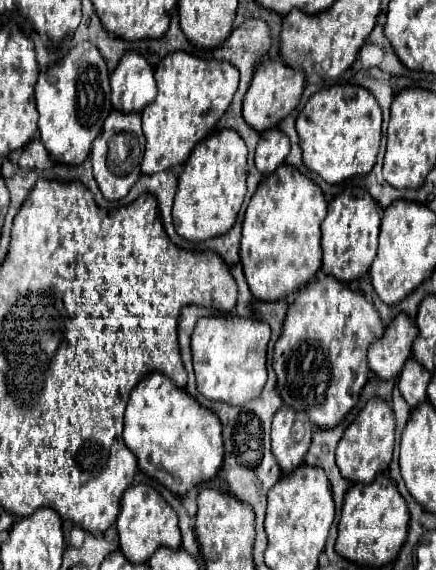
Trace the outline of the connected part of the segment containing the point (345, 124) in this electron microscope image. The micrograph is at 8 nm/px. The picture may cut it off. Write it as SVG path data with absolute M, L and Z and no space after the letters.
M334 84L326 90L316 92L306 102L296 120L302 160L306 168L320 174L330 184L368 174L376 162L382 138L380 124L382 110L370 90L356 84Z

